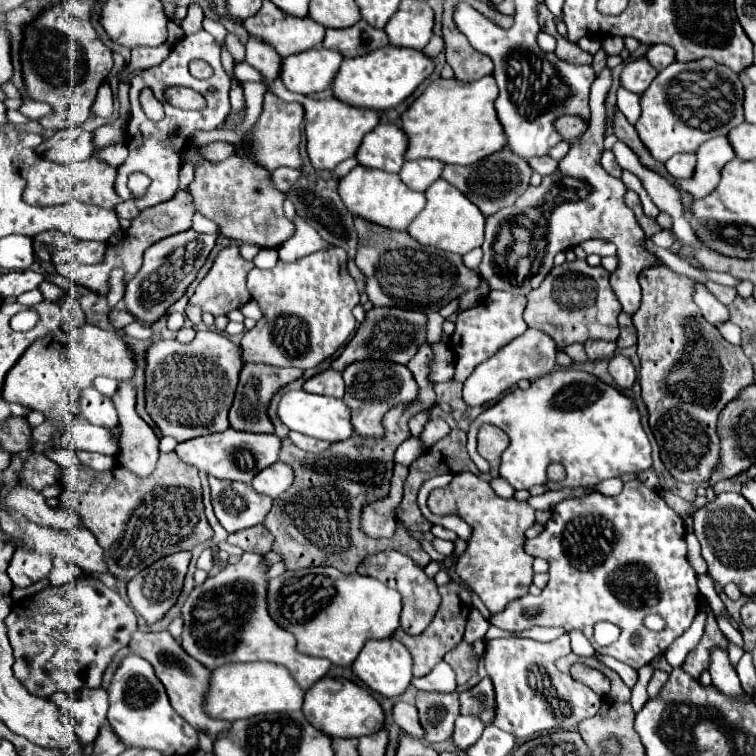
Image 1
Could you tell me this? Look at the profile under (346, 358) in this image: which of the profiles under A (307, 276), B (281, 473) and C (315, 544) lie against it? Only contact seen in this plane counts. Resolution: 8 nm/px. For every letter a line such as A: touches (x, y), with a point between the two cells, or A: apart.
A: touches (352, 335)
B: apart
C: touches (416, 353)

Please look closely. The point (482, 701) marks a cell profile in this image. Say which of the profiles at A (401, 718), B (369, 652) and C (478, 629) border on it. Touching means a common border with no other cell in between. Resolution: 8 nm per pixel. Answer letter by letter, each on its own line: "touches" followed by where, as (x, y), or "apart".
A: apart
B: apart
C: apart

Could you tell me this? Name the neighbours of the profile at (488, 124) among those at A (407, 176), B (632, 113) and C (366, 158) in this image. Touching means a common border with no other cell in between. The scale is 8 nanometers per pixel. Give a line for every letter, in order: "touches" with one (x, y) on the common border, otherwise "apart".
A: touches (427, 157)
B: apart
C: touches (408, 139)

